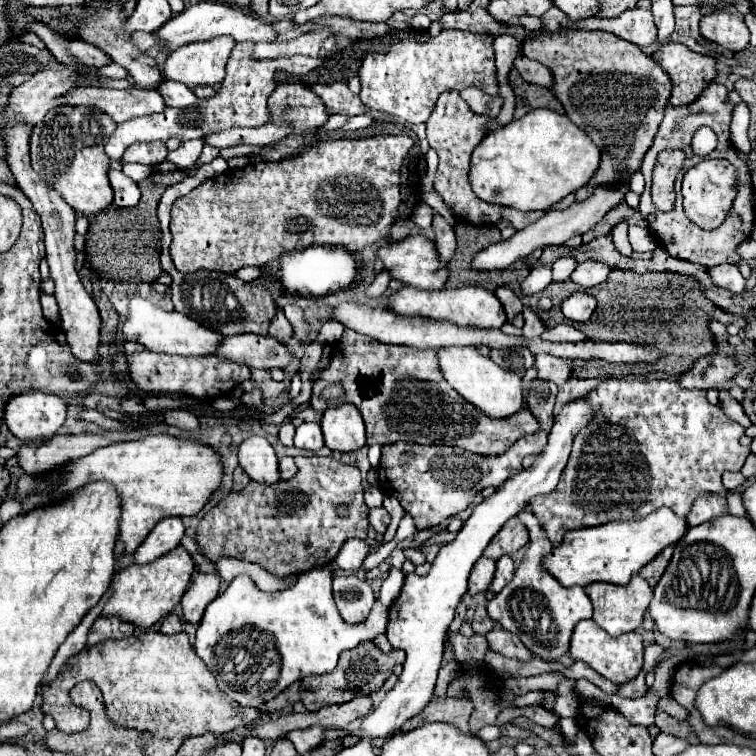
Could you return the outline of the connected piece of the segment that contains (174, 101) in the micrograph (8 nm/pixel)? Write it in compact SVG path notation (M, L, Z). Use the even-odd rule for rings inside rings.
M163 81L159 85L159 93L163 95L165 103L175 109L195 109L195 105L199 105L197 95L191 89L187 89L183 83Z

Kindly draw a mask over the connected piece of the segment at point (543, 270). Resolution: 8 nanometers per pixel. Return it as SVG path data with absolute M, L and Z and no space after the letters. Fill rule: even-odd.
M537 263L537 267L533 267L531 275L521 283L521 291L523 291L523 295L531 297L531 295L541 293L549 283L551 283L551 267Z

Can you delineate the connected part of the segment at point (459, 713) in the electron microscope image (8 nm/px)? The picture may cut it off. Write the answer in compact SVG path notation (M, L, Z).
M431 697L429 705L419 715L415 715L411 721L405 723L403 731L409 731L409 729L419 727L419 725L429 723L429 721L447 721L447 723L459 725L459 729L467 733L469 731L469 725L467 725L469 713L471 713L471 701L469 699Z

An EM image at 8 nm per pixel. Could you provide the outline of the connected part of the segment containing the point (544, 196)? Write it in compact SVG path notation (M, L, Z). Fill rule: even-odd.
M533 109L521 119L515 119L505 127L491 131L477 145L471 157L469 177L473 191L487 203L513 207L519 211L535 211L535 209L545 211L553 203L567 197L569 193L581 189L581 185L587 185L595 169L599 169L599 159L601 159L599 147L591 141L591 137L587 137L587 133L583 133L583 129L579 129L571 119L567 119L567 115L561 115L551 109Z

